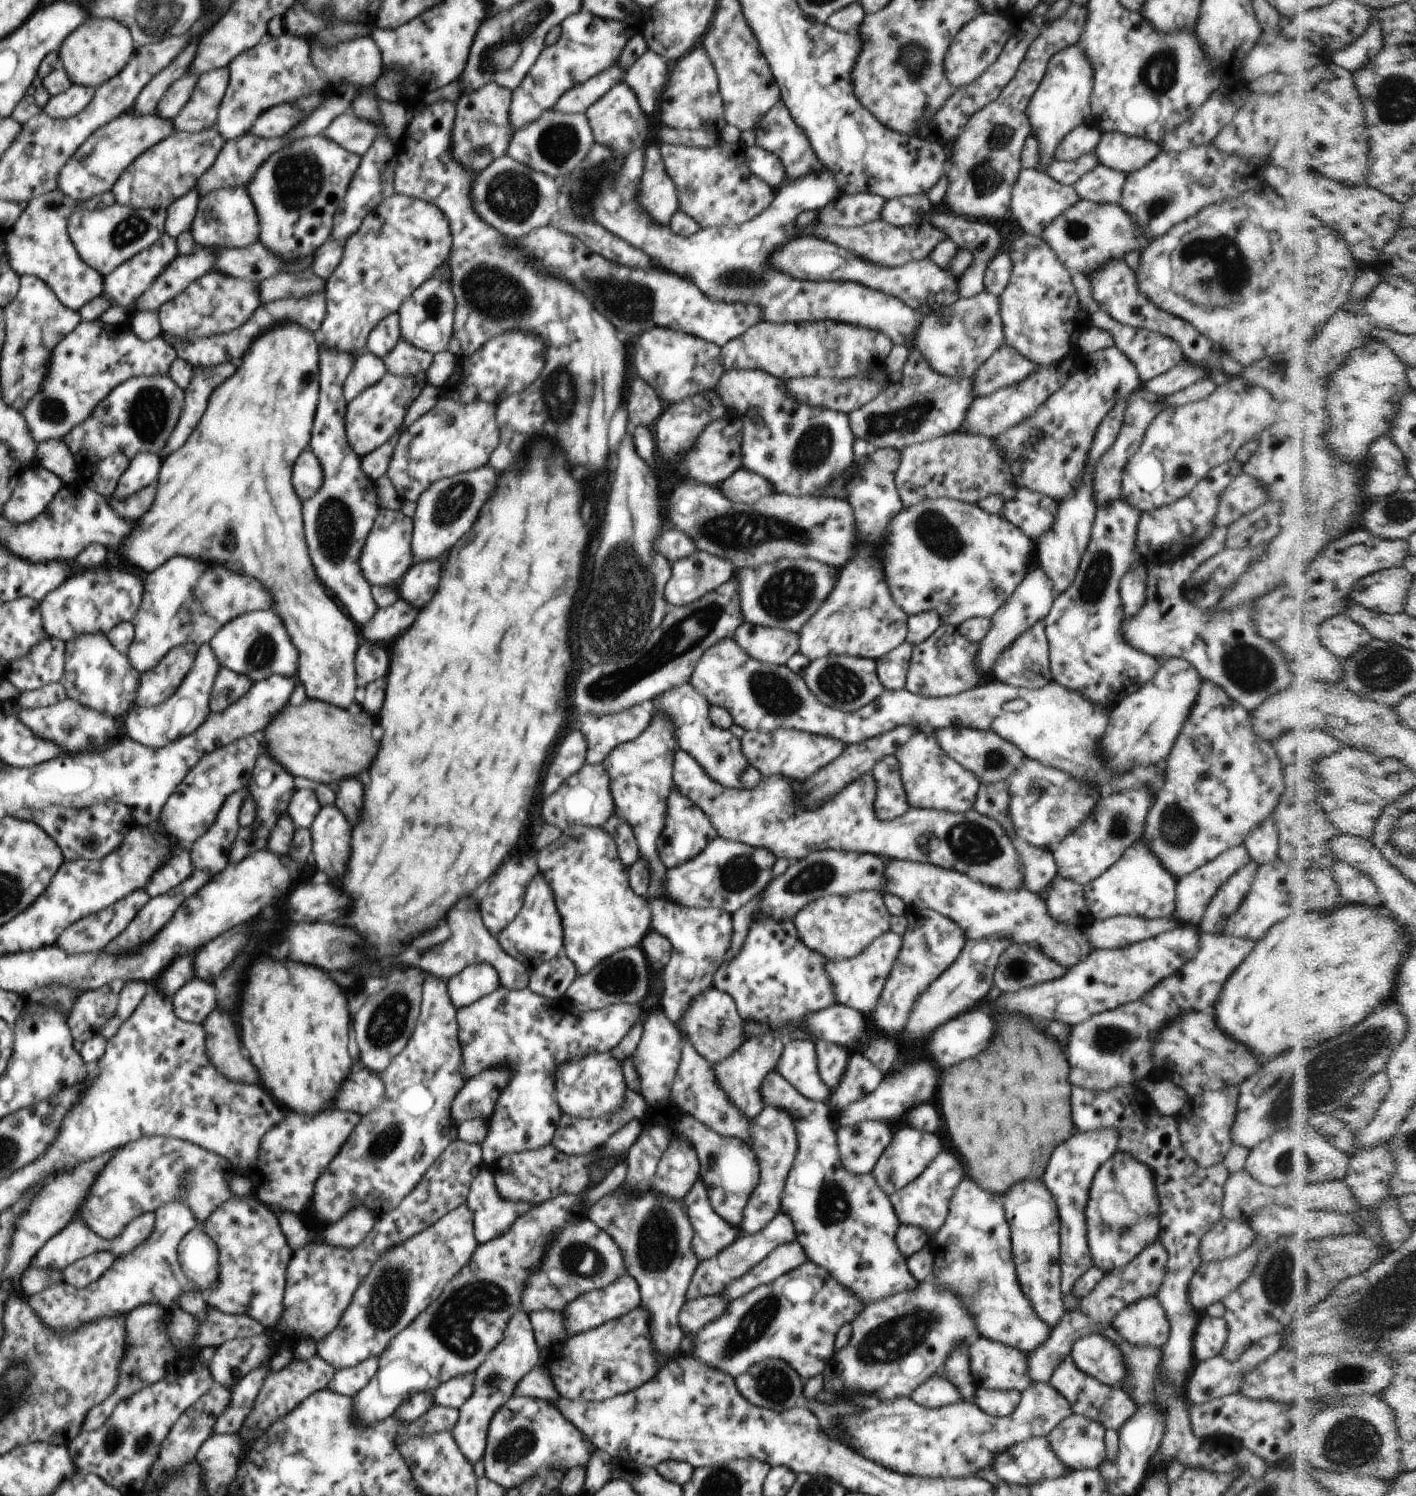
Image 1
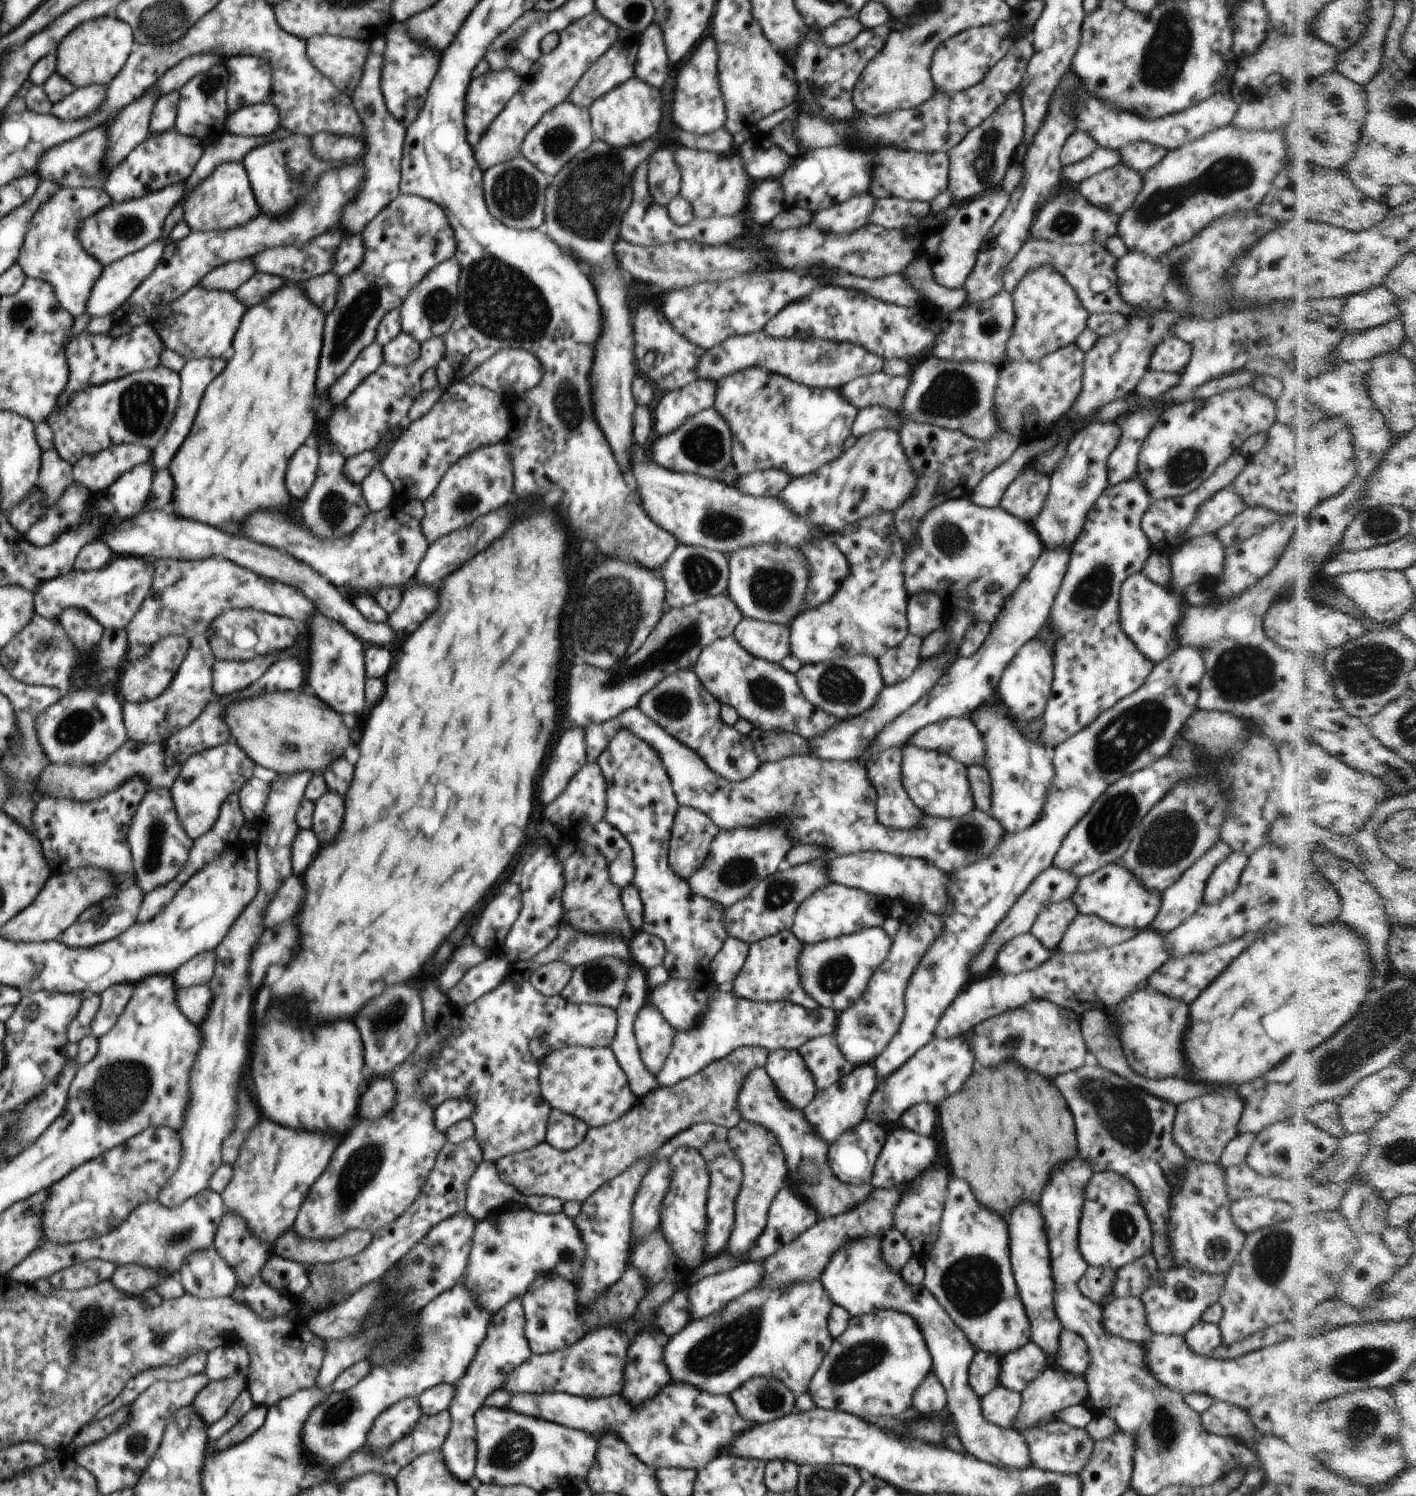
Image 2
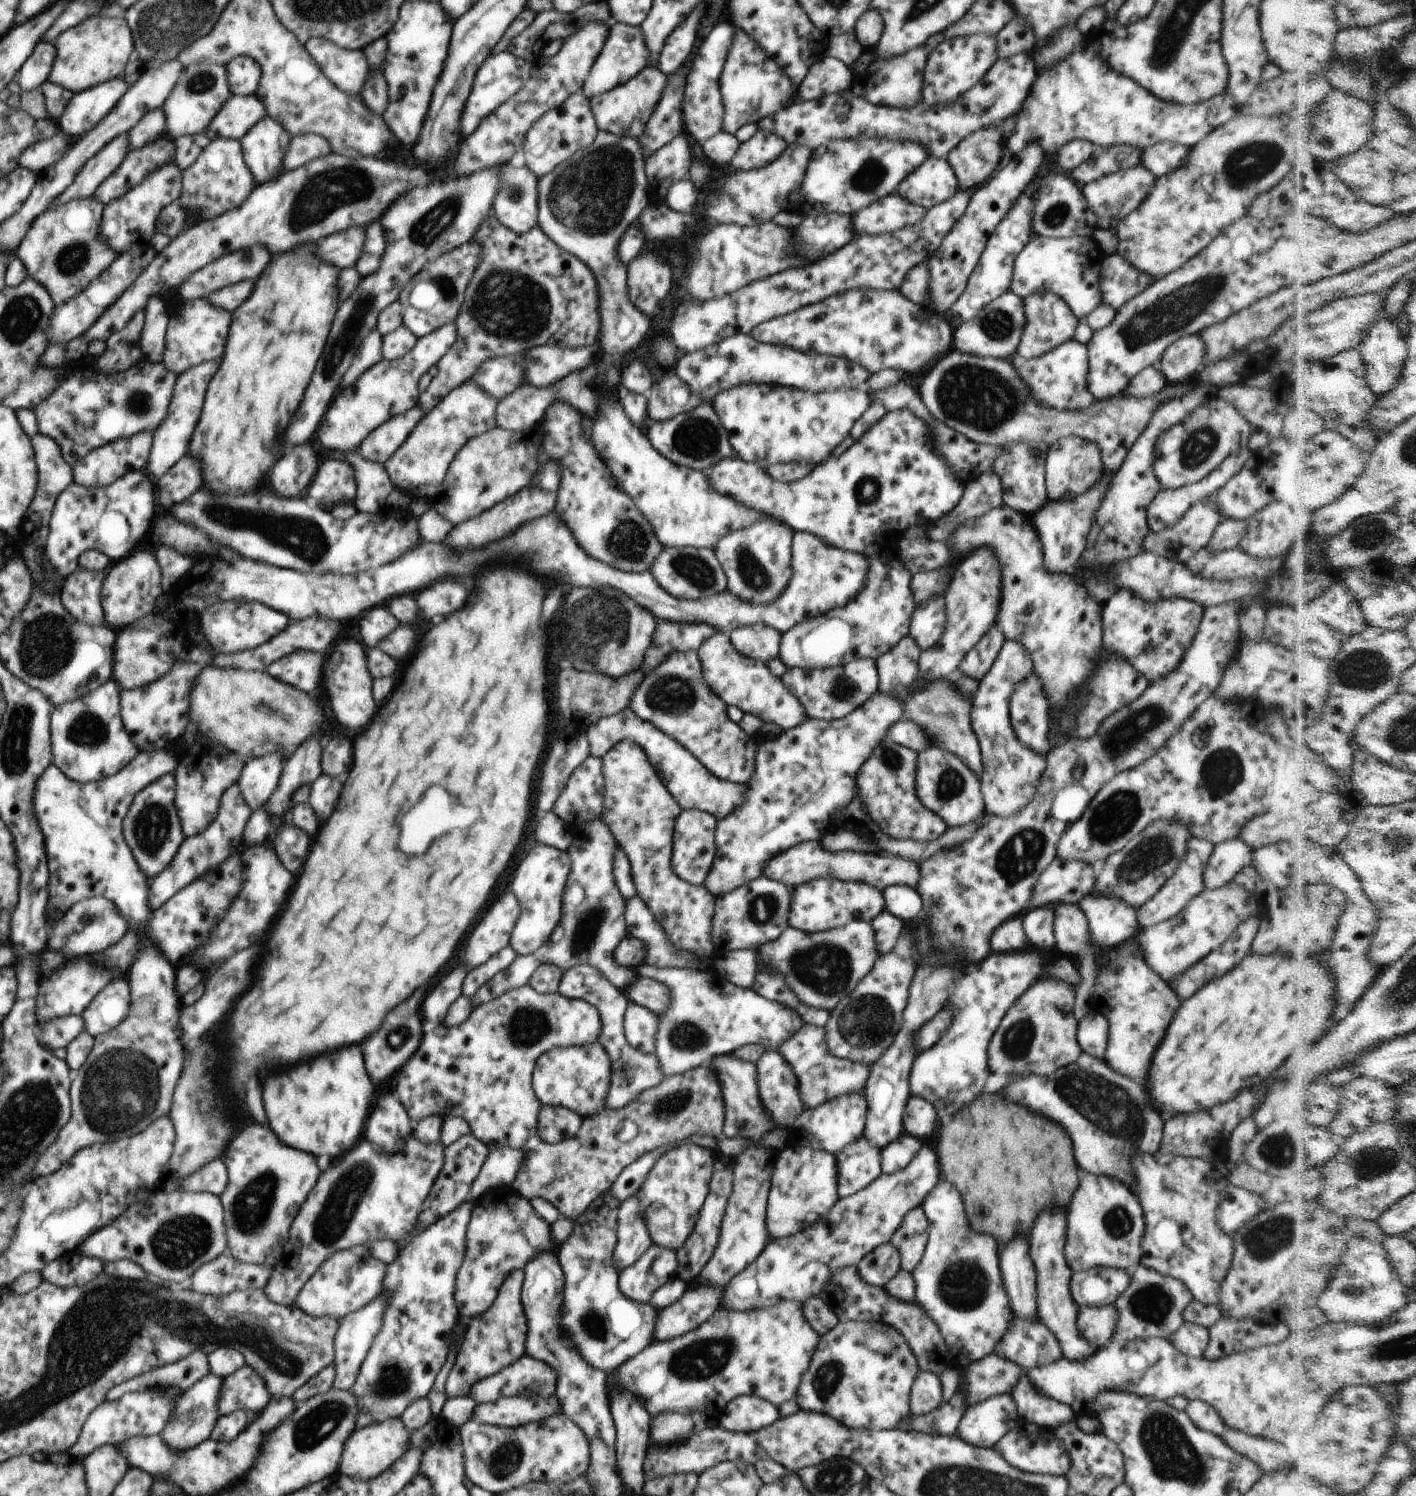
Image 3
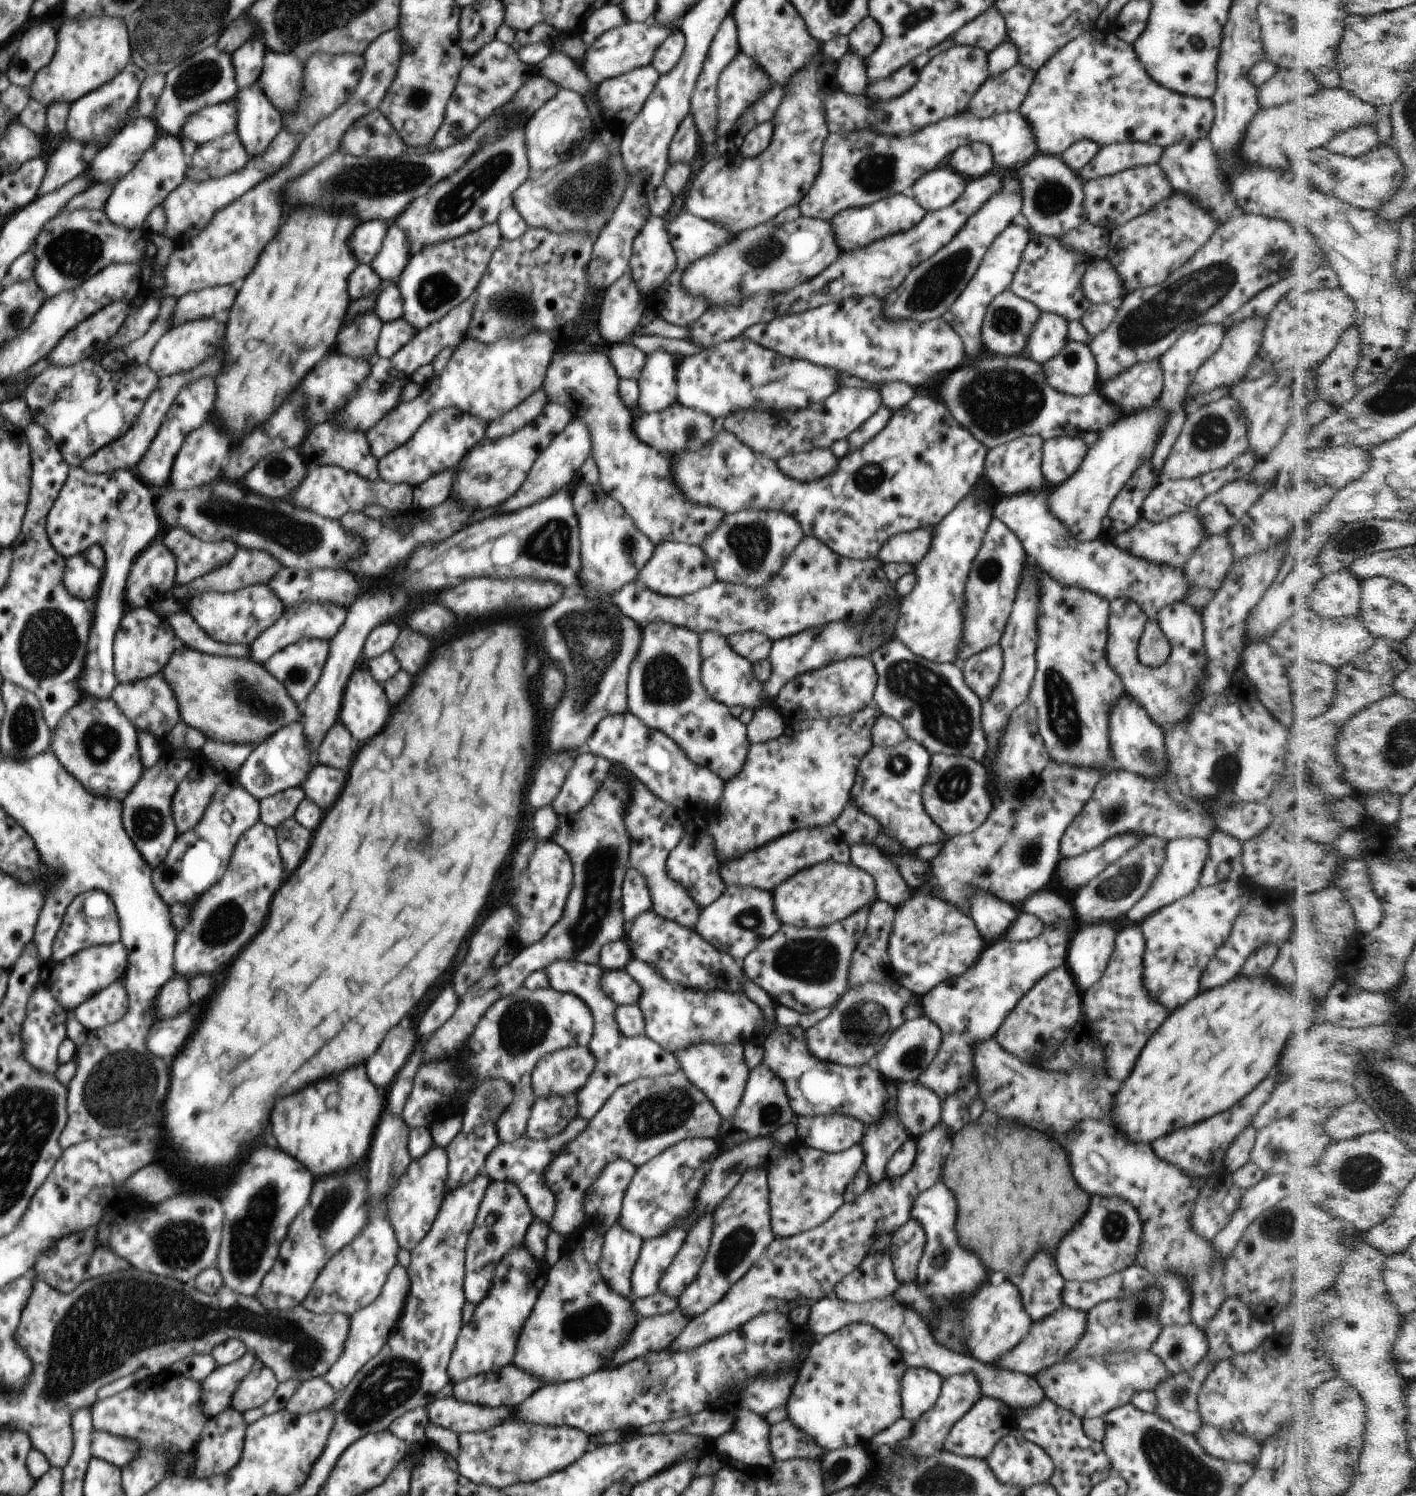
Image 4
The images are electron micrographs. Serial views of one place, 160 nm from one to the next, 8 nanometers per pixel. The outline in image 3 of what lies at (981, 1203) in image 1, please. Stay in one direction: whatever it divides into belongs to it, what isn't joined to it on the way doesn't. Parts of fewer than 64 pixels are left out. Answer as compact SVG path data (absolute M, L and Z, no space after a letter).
M938 1182L923 1200L922 1208L929 1222L929 1240L921 1261L912 1272L915 1300L932 1316L946 1344L950 1350L954 1350L954 1356L958 1356L960 1362L968 1366L994 1352L994 1346L998 1346L1000 1338L1006 1334L1006 1330L1010 1330L1010 1322L1014 1318L998 1268L998 1242L990 1234L982 1234L982 1240L968 1240L972 1228L964 1212L964 1202L960 1192L950 1182Z

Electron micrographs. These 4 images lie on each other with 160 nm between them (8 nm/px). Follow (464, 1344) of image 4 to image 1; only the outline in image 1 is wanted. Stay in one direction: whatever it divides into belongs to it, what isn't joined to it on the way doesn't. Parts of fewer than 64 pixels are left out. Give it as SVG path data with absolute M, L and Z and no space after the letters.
M525 1311L513 1314L504 1329L504 1338L474 1372L473 1393L459 1408L459 1419L451 1430L459 1449L472 1464L482 1460L484 1456L488 1427L495 1412L513 1397L516 1385L522 1377L542 1361L530 1317Z

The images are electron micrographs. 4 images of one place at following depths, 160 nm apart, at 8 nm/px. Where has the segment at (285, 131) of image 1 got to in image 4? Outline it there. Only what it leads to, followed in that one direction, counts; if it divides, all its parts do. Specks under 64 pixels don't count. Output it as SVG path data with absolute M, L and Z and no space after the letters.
M234 99L204 107L189 116L183 125L180 137L186 137L201 145L234 133L237 129L237 111L237 102Z

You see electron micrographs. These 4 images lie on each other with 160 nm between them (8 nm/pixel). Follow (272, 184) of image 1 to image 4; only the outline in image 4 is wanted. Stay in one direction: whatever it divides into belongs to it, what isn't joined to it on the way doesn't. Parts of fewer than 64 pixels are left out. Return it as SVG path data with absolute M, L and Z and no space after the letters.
M257 83L242 87L234 98L237 102L237 129L235 130L250 157L266 152L283 129L281 112L274 108Z

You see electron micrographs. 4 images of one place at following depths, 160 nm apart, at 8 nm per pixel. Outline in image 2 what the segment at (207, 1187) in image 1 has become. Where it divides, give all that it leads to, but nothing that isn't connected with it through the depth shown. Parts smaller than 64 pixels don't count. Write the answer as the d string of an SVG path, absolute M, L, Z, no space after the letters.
M150 1127L129 1138L120 1146L110 1149L69 1172L49 1190L50 1196L45 1202L44 1241L69 1243L107 1235L119 1227L136 1207L148 1201L158 1201L159 1194L176 1172L182 1158L182 1143L178 1131L170 1130L170 1128Z

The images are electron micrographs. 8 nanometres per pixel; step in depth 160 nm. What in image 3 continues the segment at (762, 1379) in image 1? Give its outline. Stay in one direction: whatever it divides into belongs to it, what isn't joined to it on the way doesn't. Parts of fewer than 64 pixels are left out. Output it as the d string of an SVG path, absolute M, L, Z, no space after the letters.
M756 1395L733 1398L726 1406L720 1426L731 1431L752 1433L764 1429L781 1417L779 1408Z

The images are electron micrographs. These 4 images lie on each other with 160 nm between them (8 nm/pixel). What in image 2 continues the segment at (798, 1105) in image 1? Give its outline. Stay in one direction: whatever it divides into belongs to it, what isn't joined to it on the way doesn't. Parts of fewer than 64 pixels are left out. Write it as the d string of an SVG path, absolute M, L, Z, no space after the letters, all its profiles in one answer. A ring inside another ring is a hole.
M764 1066L748 1073L737 1098L741 1120L762 1125L784 1151L789 1180L797 1187L797 1194L813 1207L817 1222L848 1212L869 1198L875 1189L871 1181L849 1185L834 1176L827 1161L829 1144L815 1133L803 1115L803 1109L795 1109L778 1094ZM884 1235L860 1237L834 1252L820 1275L827 1294L836 1305L843 1306L846 1315L852 1317L892 1309L915 1318L933 1360L932 1372L936 1373L945 1388L946 1408L951 1412L954 1432L965 1450L978 1460L1001 1469L1020 1470L1033 1466L1031 1452L1022 1433L1016 1429L993 1425L983 1417L981 1398L969 1383L969 1366L974 1356L974 1347L924 1285L909 1285L903 1281L901 1271L891 1269L883 1261L881 1242Z

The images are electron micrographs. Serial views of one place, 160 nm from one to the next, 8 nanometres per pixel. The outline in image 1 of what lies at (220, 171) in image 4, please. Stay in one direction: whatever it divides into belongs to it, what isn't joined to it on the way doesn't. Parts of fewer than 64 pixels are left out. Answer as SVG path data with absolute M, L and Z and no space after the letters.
M244 187L222 188L200 197L199 210L190 232L199 246L231 249L250 246L259 240L259 220L252 199Z

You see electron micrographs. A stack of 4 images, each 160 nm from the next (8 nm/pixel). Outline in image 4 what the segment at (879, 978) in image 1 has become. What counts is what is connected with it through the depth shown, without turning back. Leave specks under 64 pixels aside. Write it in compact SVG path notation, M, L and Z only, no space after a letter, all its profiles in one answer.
M864 907L848 918L827 927L811 929L782 923L778 932L763 940L751 950L742 962L743 974L753 983L764 989L778 1005L784 1005L800 1014L814 1012L816 1009L834 1006L849 989L849 966L858 941L865 933L870 907Z

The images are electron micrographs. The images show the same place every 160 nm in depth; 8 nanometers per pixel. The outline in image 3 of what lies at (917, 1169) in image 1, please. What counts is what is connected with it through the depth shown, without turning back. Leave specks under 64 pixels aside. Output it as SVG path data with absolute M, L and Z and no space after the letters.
M904 1132L881 1150L882 1172L892 1174L906 1168L921 1148L922 1140Z

